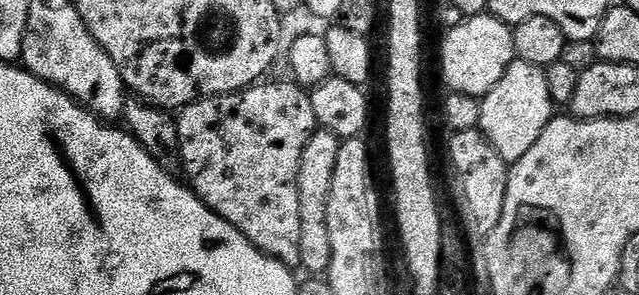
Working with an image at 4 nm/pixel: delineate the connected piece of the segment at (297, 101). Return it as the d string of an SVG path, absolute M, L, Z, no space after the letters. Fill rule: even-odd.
M260 81L258 84L248 86L242 92L233 94L215 94L212 98L199 98L196 102L182 107L178 111L177 121L179 124L179 152L178 157L183 162L183 170L188 174L189 185L195 191L197 197L217 216L221 216L233 228L237 228L259 250L264 250L271 258L275 258L281 264L292 268L299 266L301 260L301 200L297 192L297 172L301 168L301 152L305 152L305 144L309 144L309 136L317 128L311 95L304 87L294 81L267 82Z

